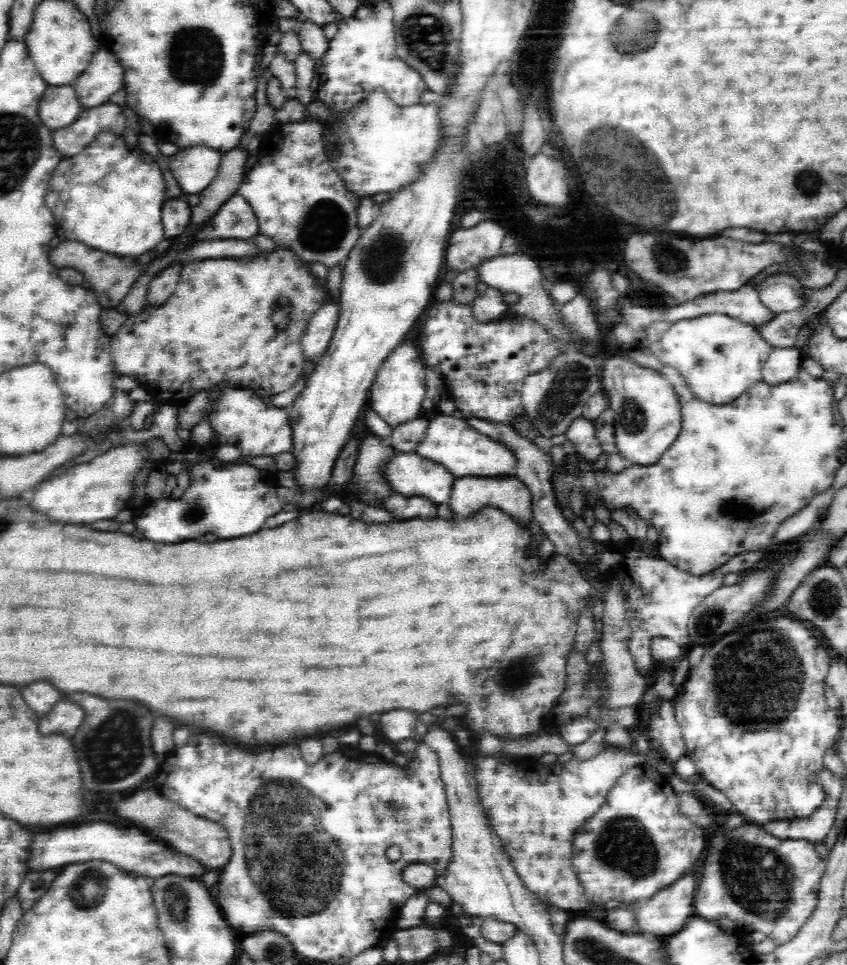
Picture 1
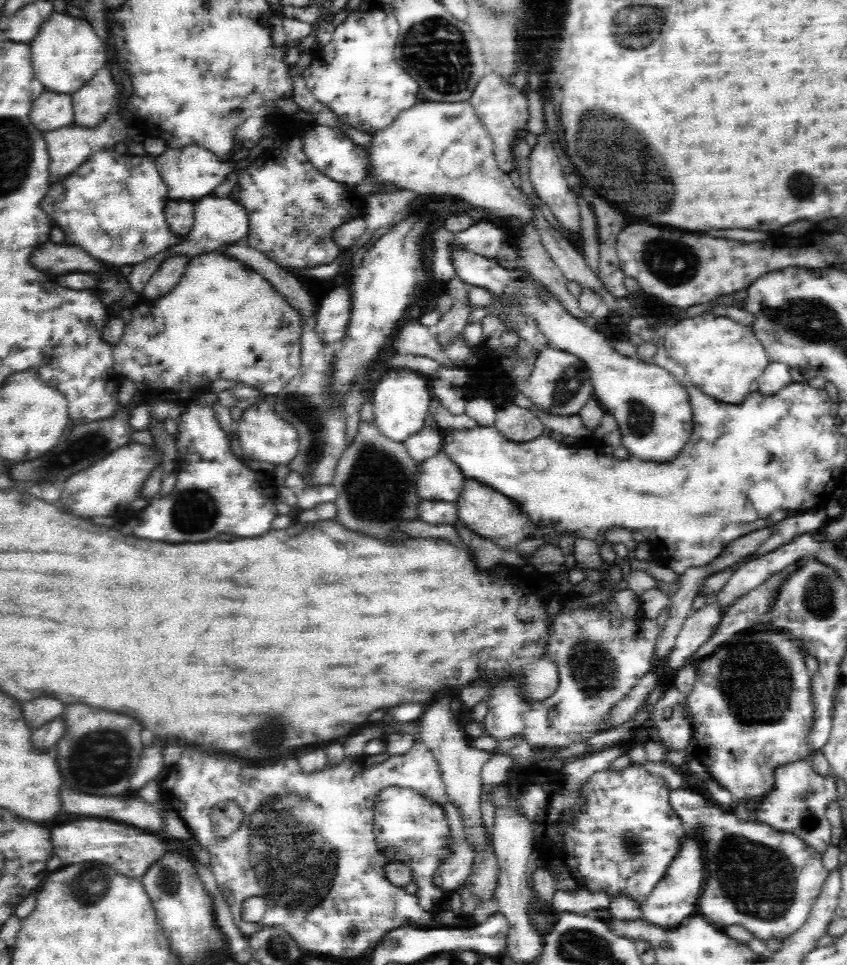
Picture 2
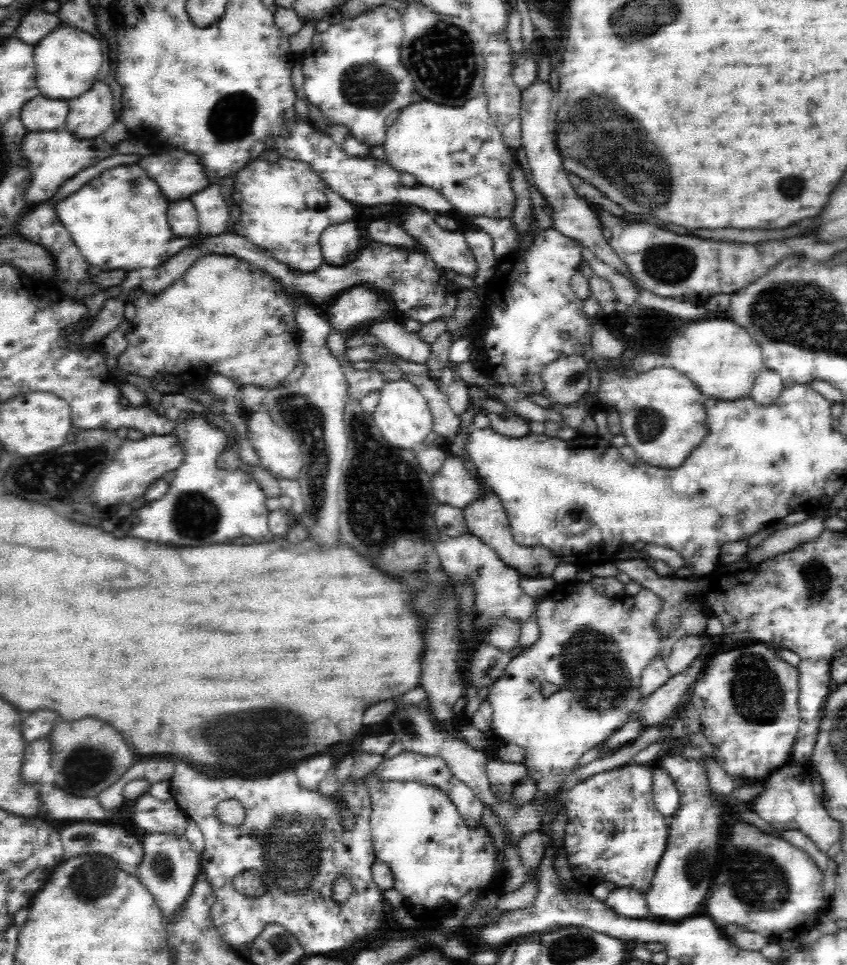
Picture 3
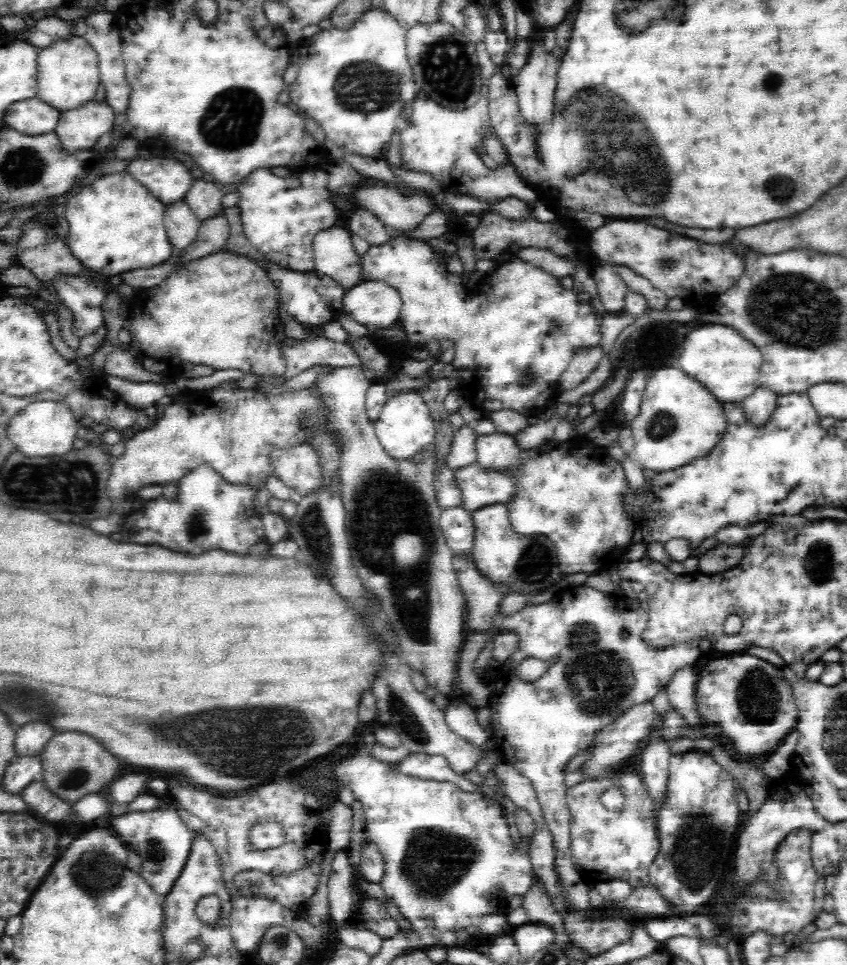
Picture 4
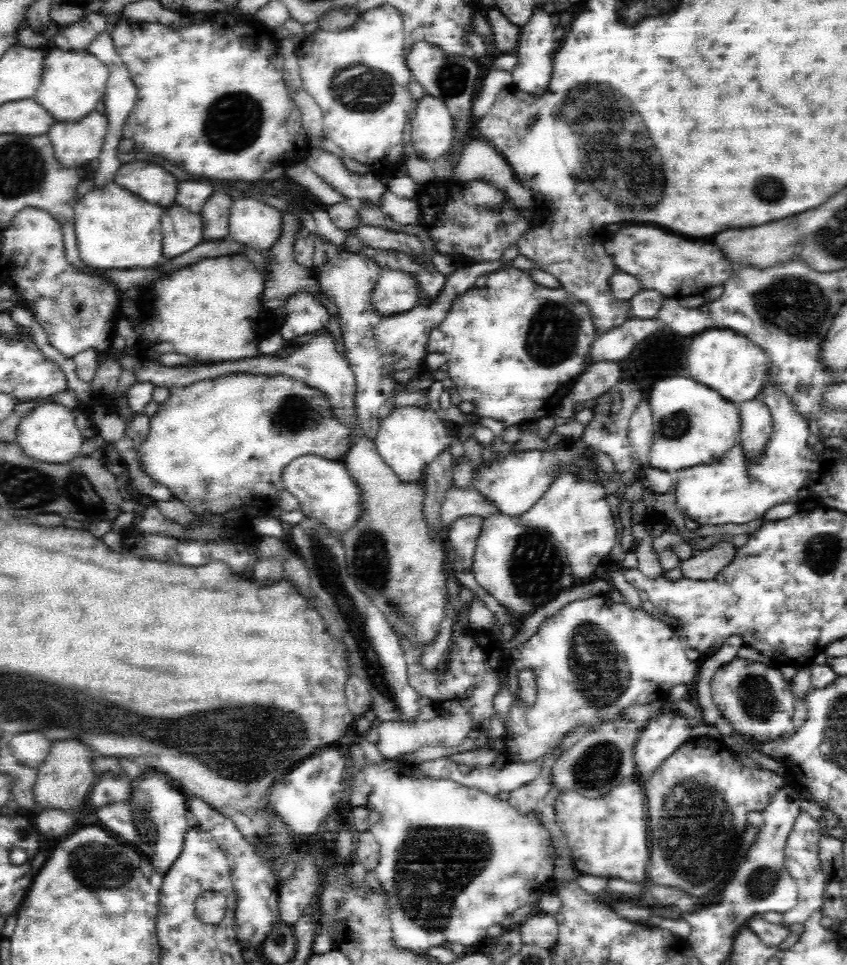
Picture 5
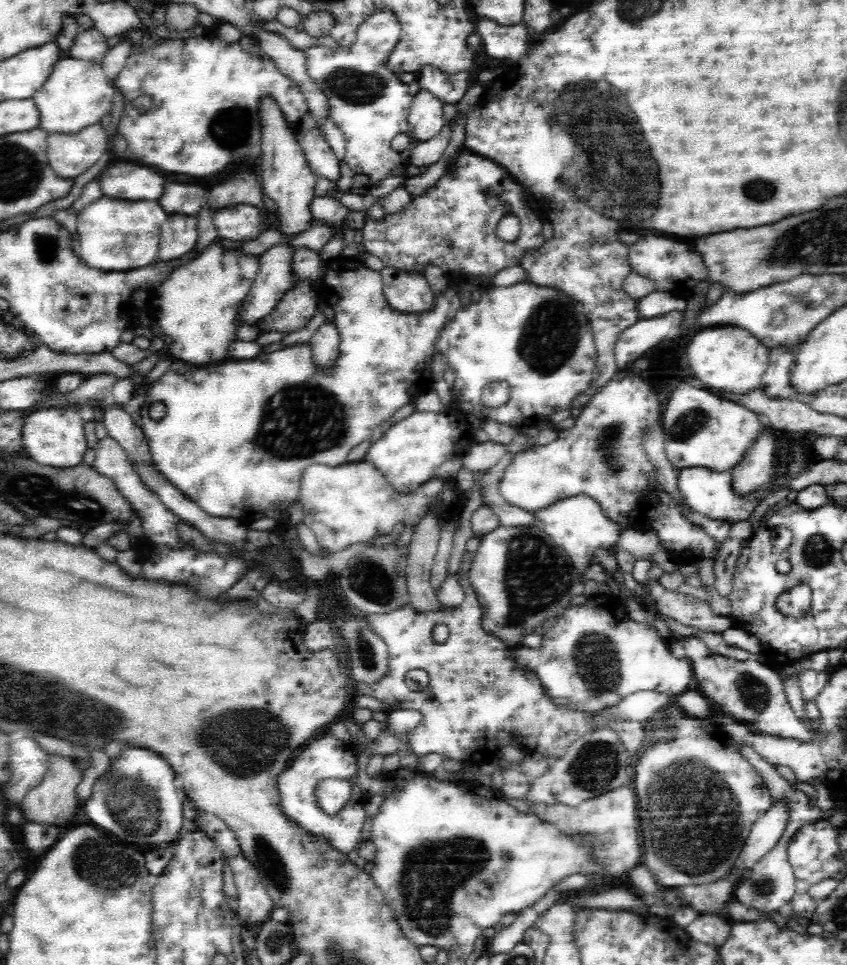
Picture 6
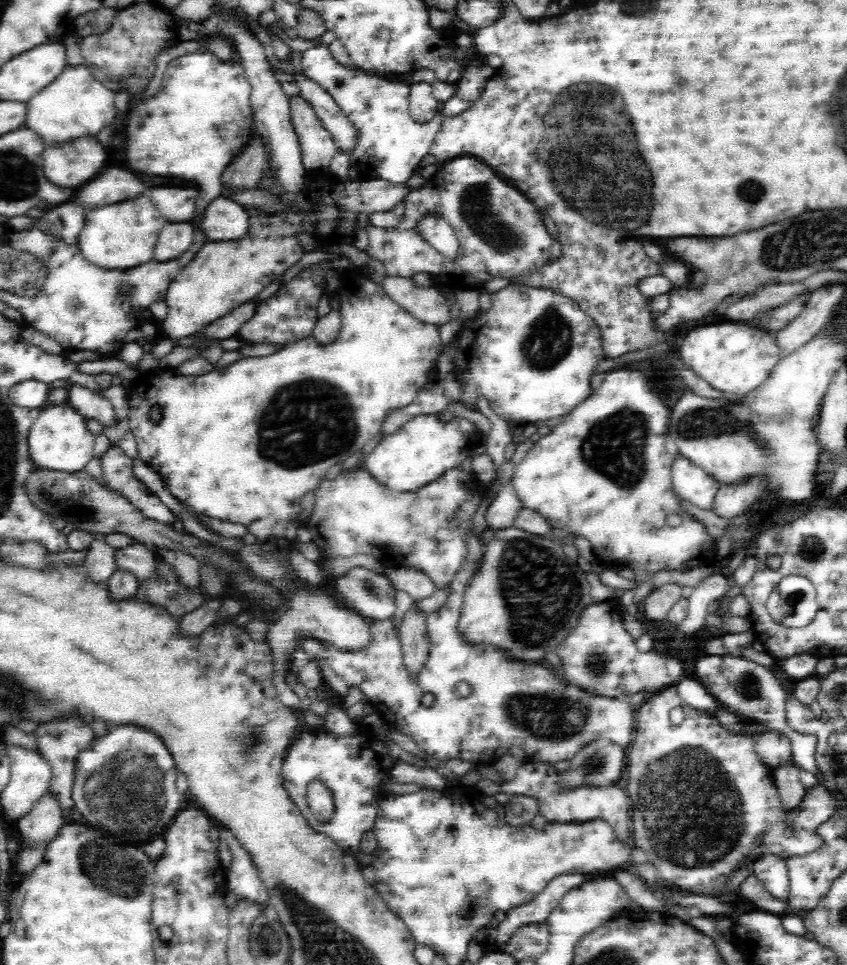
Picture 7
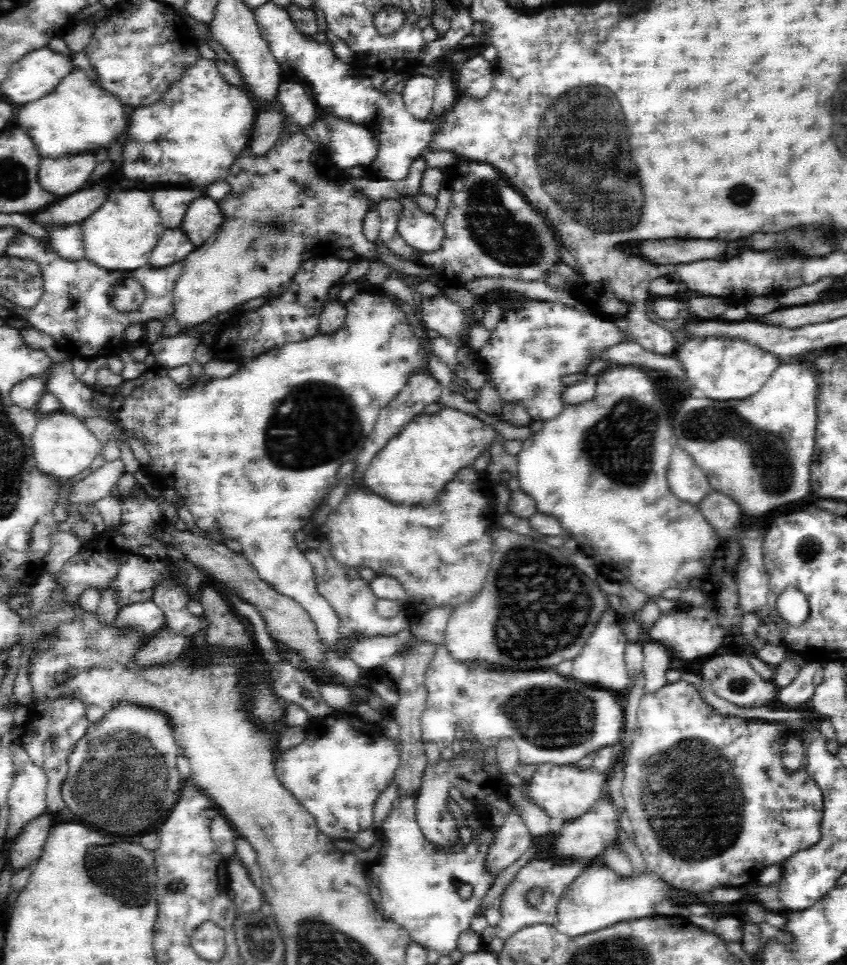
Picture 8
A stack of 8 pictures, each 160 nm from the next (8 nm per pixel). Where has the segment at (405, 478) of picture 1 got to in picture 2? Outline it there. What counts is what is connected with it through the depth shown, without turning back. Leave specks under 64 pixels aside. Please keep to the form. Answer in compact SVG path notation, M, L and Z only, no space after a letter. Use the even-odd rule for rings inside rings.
M440 451L417 464L418 496L424 501L444 501L454 503L458 500L466 477L453 460Z

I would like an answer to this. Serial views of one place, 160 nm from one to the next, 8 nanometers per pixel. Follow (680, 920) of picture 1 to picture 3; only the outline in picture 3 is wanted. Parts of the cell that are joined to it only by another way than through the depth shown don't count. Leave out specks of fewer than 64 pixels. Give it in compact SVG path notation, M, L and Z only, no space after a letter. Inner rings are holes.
M662 756L657 761L670 779L676 785L678 800L678 818L668 822L668 837L660 864L656 868L656 876L650 882L650 888L645 892L647 910L650 914L666 920L680 920L688 918L698 912L707 892L714 880L714 865L717 863L720 826L720 808L718 808L718 794L709 787L706 762L679 756Z

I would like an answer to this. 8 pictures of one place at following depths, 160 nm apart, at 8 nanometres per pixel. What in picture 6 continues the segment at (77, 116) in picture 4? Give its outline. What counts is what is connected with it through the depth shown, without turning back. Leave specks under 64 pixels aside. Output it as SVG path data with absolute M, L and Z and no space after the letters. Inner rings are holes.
M100 123L86 125L77 133L50 133L47 160L63 180L76 179L96 164L108 150L110 138Z

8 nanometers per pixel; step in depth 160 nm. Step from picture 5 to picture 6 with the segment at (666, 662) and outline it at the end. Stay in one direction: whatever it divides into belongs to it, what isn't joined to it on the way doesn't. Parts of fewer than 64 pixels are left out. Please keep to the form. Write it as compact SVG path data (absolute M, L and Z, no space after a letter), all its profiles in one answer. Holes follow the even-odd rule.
M598 594L585 604L571 606L543 638L540 650L515 648L516 663L536 673L544 694L556 707L574 705L592 713L612 708L638 691L656 691L674 698L691 687L690 662L675 658L656 629L630 619L614 594Z

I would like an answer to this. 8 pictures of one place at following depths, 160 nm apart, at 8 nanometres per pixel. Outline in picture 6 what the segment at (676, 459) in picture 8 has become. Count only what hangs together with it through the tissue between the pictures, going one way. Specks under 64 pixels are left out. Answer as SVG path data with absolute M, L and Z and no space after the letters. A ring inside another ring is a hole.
M702 467L680 468L677 475L677 487L680 489L685 504L710 520L725 520L726 522L746 521L754 512L754 508L760 503L760 499L766 490L770 488L768 482L763 484L757 491L749 495L734 495L734 490L730 487L730 471L718 472Z

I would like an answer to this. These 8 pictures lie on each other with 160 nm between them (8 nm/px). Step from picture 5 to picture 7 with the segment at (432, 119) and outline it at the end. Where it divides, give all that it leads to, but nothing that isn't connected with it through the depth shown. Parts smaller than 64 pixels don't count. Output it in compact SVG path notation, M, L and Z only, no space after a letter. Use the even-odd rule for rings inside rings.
M424 80L412 82L408 85L408 94L411 117L420 124L430 122L438 112L431 84Z

